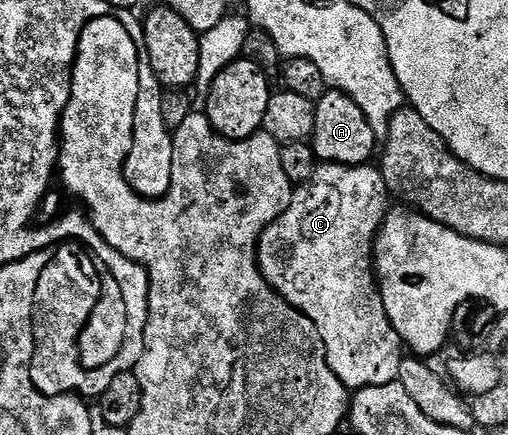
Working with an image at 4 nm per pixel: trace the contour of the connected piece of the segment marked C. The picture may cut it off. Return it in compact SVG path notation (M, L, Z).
M320 163L317 164L316 170L306 184L295 186L292 201L286 207L286 211L270 227L266 227L266 231L260 237L258 250L260 274L272 284L273 289L284 300L289 301L299 313L306 315L306 319L310 319L314 323L314 327L318 327L318 335L322 335L322 343L324 344L330 367L334 371L334 375L338 375L338 379L342 379L342 383L350 391L365 389L371 385L391 385L400 376L400 363L402 360L400 349L402 350L402 342L398 331L394 331L394 327L386 315L386 307L382 303L382 295L380 294L374 272L376 235L380 232L380 224L384 222L384 215L390 208L388 200L390 200L390 194L384 182L384 175L379 168L373 167L371 164L329 165Z

